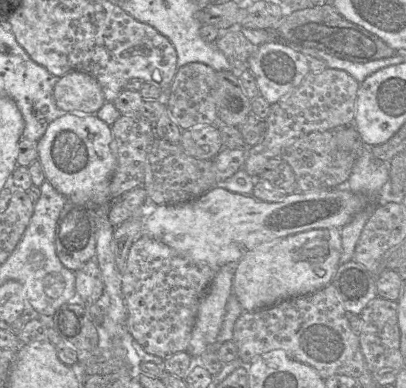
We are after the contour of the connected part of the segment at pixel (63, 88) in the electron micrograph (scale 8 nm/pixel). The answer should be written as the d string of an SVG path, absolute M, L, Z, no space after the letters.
M73 70L58 78L54 99L65 113L95 115L106 99L98 81L89 73Z

